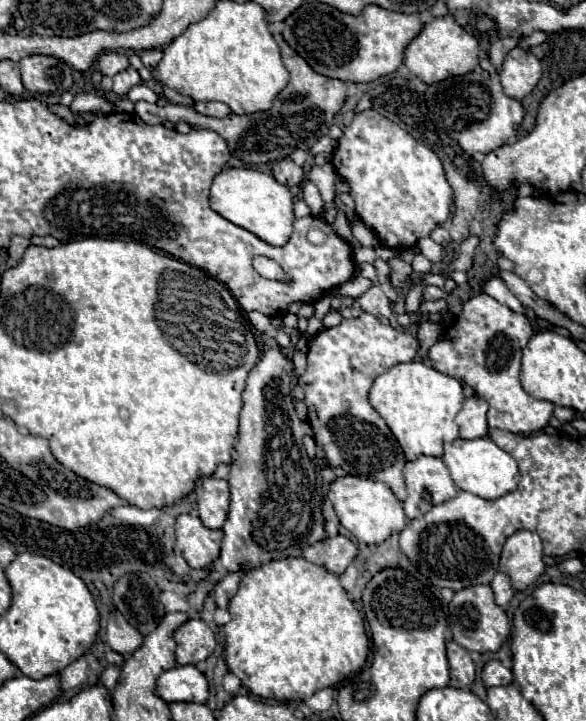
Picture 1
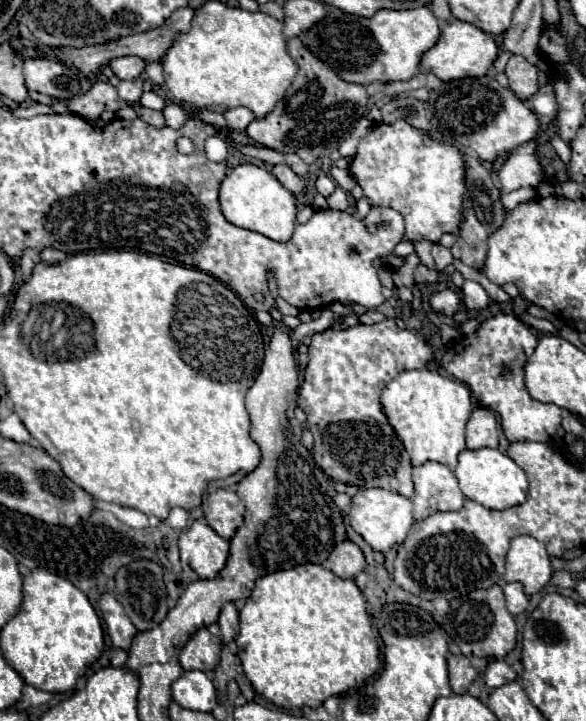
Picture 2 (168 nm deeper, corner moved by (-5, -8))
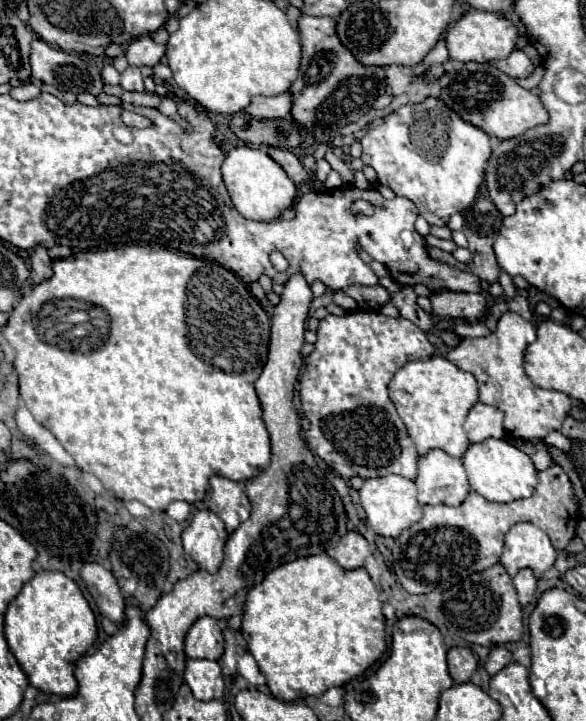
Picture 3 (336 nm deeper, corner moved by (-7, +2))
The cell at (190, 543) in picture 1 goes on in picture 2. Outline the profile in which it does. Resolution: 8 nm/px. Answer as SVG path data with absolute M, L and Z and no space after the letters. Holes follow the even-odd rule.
M194 520L188 530L182 530L178 546L180 560L200 578L214 578L224 568L230 550L228 542L202 520Z

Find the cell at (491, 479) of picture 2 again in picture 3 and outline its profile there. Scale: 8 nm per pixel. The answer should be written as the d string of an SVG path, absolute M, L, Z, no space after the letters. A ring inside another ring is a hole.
M488 438L480 444L470 444L462 456L462 464L466 468L470 488L490 502L512 502L518 498L528 498L538 484L536 468L530 456L506 440Z

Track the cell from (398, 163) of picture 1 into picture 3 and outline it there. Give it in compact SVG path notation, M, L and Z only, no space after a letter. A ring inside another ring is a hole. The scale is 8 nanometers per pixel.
M426 98L420 104L408 104L400 110L388 114L380 124L372 126L368 134L360 140L362 156L360 160L372 166L378 174L378 184L388 186L396 196L412 200L418 208L418 214L430 226L446 226L452 214L464 212L476 200L478 188L484 180L486 162L490 158L490 138L480 128L458 118L442 100Z

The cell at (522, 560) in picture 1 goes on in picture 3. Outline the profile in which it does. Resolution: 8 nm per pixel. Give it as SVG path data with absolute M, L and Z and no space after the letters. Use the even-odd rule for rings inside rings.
M520 522L506 534L500 564L510 576L516 576L516 572L522 568L530 568L536 578L542 578L542 574L554 566L554 560L556 550L550 544L550 538L538 526Z

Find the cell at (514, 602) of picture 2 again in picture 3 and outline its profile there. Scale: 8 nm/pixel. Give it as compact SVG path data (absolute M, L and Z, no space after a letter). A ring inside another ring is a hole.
M524 568L520 570L514 578L512 578L514 586L516 586L516 592L518 592L518 600L522 606L530 604L532 598L534 598L534 592L536 592L536 578L532 574L532 570Z

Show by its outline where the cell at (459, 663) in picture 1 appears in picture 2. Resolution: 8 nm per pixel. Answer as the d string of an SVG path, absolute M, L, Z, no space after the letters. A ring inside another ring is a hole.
M448 654L448 676L450 676L450 686L454 694L466 694L468 686L474 682L476 678L476 670L472 668L470 660L466 656L454 656Z

